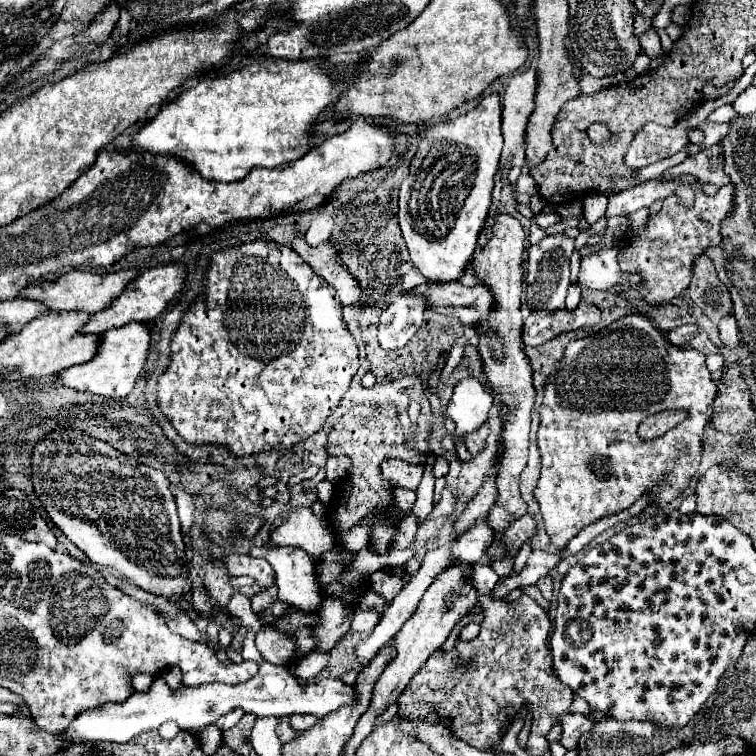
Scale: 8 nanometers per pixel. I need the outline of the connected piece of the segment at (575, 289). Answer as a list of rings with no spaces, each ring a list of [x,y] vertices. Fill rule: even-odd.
[[[576,283],[575,286],[569,286],[568,294],[565,301],[565,308],[568,310],[574,310],[577,308],[581,301],[581,288]]]

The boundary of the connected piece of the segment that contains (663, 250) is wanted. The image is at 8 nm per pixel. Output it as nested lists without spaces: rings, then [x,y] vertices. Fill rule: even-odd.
[[[701,183],[693,185],[695,201],[691,207],[671,193],[657,215],[651,215],[645,229],[633,239],[623,239],[623,249],[617,253],[617,261],[623,273],[639,273],[639,285],[623,285],[623,297],[627,301],[645,301],[651,307],[669,303],[673,297],[681,295],[691,283],[693,261],[711,245],[721,243],[719,225],[733,207],[733,185],[725,185],[717,191],[715,197],[703,193]]]

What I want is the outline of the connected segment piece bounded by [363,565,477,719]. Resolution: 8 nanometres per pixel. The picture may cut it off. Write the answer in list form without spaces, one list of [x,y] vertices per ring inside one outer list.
[[[455,565],[455,567],[449,567],[447,571],[443,571],[437,577],[437,581],[429,587],[429,591],[425,591],[425,595],[421,599],[417,611],[413,613],[413,617],[393,637],[393,645],[397,649],[397,657],[385,667],[385,671],[379,677],[379,681],[375,683],[369,711],[363,717],[369,717],[369,713],[371,713],[377,719],[381,713],[385,713],[385,709],[389,705],[397,703],[399,695],[411,683],[411,679],[415,677],[415,673],[425,665],[425,661],[433,655],[433,651],[439,645],[445,643],[445,639],[451,633],[451,629],[455,627],[455,623],[461,617],[465,617],[469,613],[469,609],[477,603],[477,591],[469,583],[469,579],[467,579],[469,573],[471,573],[471,565]]]

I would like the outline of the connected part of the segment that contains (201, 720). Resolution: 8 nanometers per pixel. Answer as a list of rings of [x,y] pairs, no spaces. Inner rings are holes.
[[[263,659],[259,673],[253,679],[249,679],[249,681],[245,681],[241,685],[205,683],[201,687],[179,687],[179,689],[173,691],[173,689],[167,687],[163,677],[157,677],[147,693],[133,693],[127,701],[123,701],[119,705],[105,703],[105,705],[101,705],[97,709],[81,713],[77,719],[71,721],[71,725],[67,727],[65,735],[69,735],[71,741],[115,741],[115,743],[127,743],[129,739],[137,737],[143,731],[159,729],[159,725],[165,723],[165,721],[175,721],[183,731],[197,731],[197,729],[203,729],[203,727],[215,723],[221,715],[225,715],[227,711],[231,711],[235,707],[241,707],[247,713],[255,713],[257,717],[281,717],[281,715],[293,715],[293,713],[309,713],[309,715],[315,715],[315,717],[321,719],[327,713],[331,713],[331,711],[335,711],[335,709],[339,709],[339,707],[343,707],[347,703],[353,703],[353,701],[355,701],[355,687],[341,683],[341,679],[325,679],[325,677],[317,679],[315,677],[315,679],[311,679],[311,681],[307,681],[303,685],[285,667],[277,667],[273,663],[265,663],[265,659]]]

